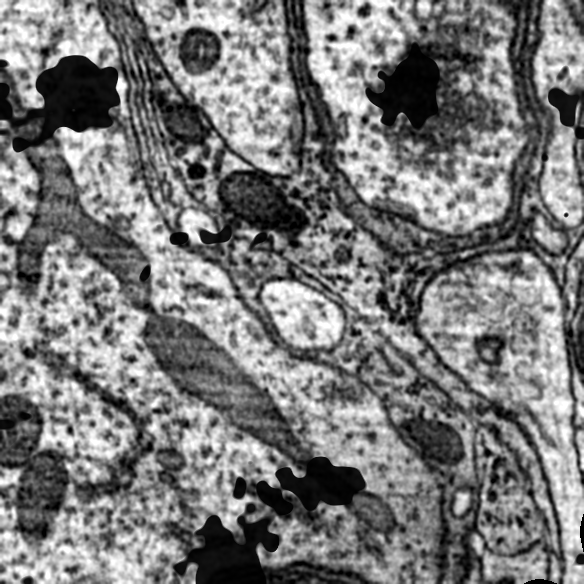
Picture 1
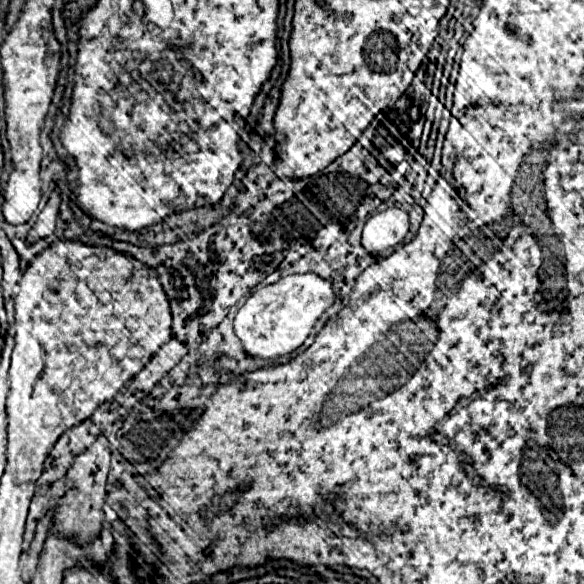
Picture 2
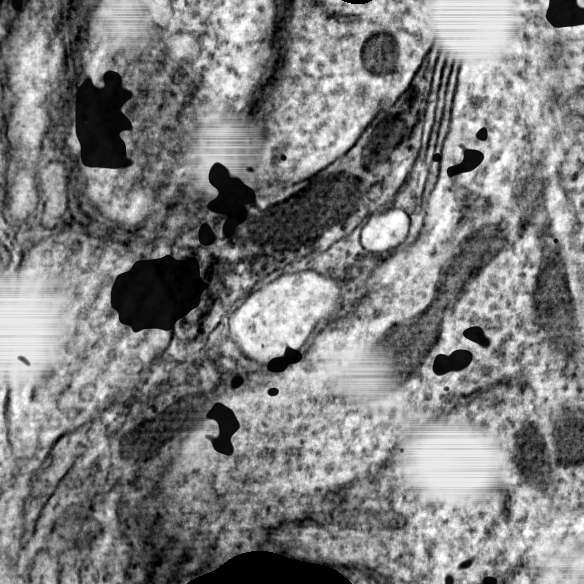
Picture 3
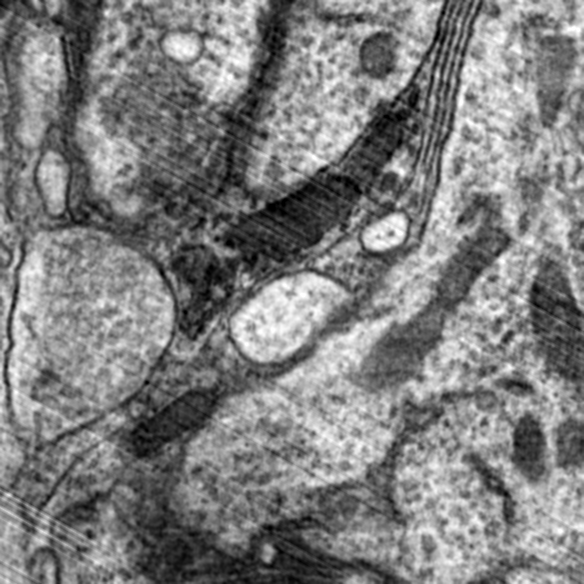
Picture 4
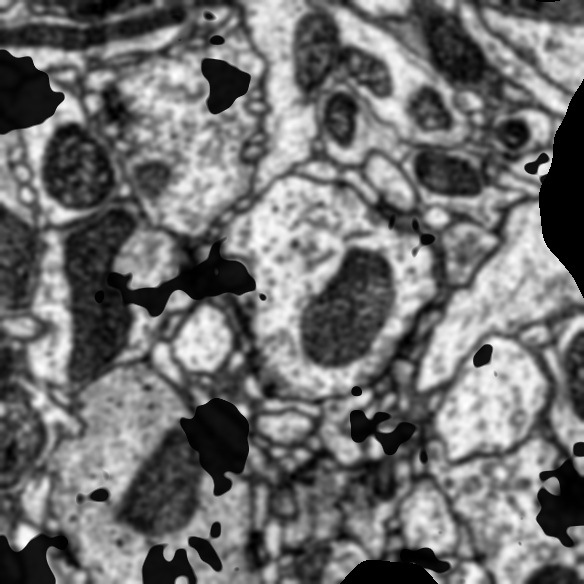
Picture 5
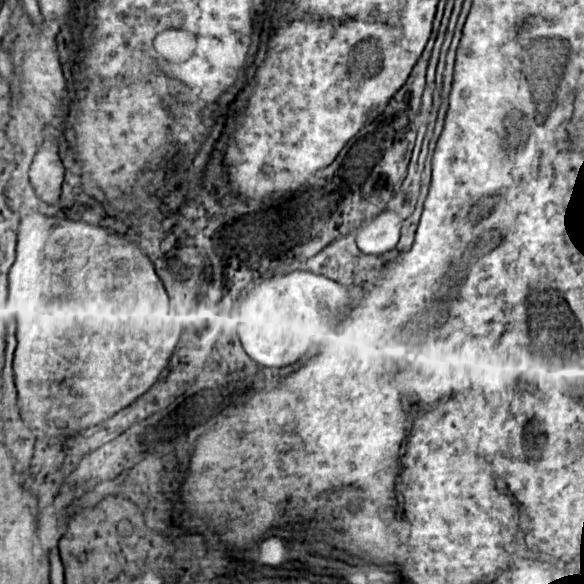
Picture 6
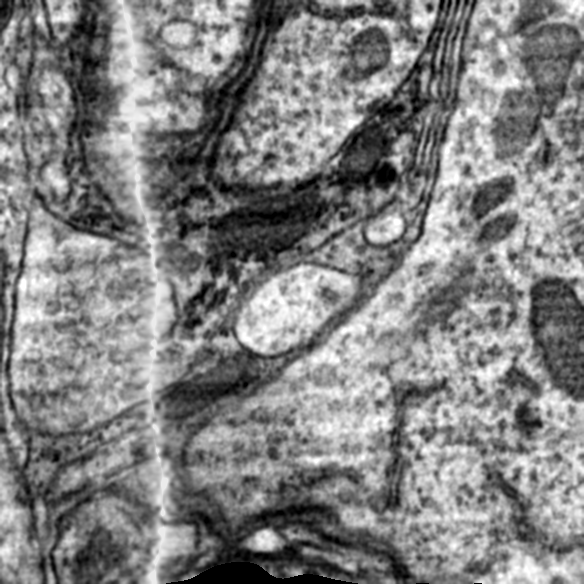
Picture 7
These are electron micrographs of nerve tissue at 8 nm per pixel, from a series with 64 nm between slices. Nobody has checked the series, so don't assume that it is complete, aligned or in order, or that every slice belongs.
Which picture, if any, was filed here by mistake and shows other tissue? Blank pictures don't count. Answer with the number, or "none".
5

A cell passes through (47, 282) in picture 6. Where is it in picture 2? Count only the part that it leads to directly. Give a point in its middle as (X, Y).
(87, 320)

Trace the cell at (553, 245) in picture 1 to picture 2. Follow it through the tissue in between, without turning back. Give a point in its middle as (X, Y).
(47, 219)

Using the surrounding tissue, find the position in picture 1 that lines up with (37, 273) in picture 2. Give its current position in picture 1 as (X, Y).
(546, 273)

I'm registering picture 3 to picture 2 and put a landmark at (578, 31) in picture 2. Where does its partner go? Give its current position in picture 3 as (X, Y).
(578, 31)

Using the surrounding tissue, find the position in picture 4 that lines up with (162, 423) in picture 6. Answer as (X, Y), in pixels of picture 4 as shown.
(155, 422)

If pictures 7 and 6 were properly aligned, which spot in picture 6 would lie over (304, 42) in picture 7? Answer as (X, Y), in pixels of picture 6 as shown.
(297, 51)

